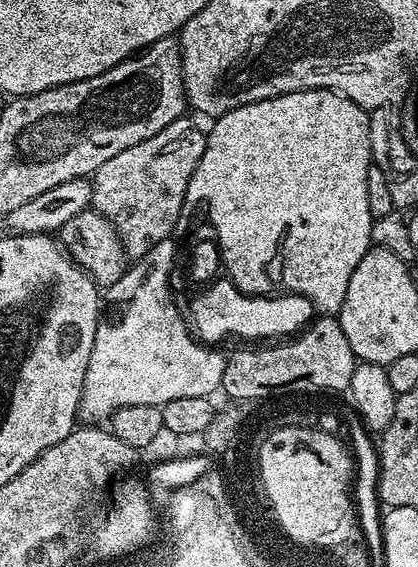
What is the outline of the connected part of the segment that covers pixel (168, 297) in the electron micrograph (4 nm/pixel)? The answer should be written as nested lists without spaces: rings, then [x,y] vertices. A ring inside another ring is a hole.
[[[169,237],[158,241],[154,249],[139,256],[122,278],[106,289],[107,303],[100,317],[98,333],[94,335],[94,349],[90,351],[90,365],[86,365],[86,381],[80,398],[79,418],[85,424],[96,425],[111,420],[113,413],[126,405],[154,405],[161,408],[166,401],[174,401],[174,397],[211,396],[212,391],[221,390],[225,356],[220,356],[216,349],[197,339],[172,300],[172,287],[168,282],[172,275],[174,279],[174,268],[178,263],[174,240]]]

